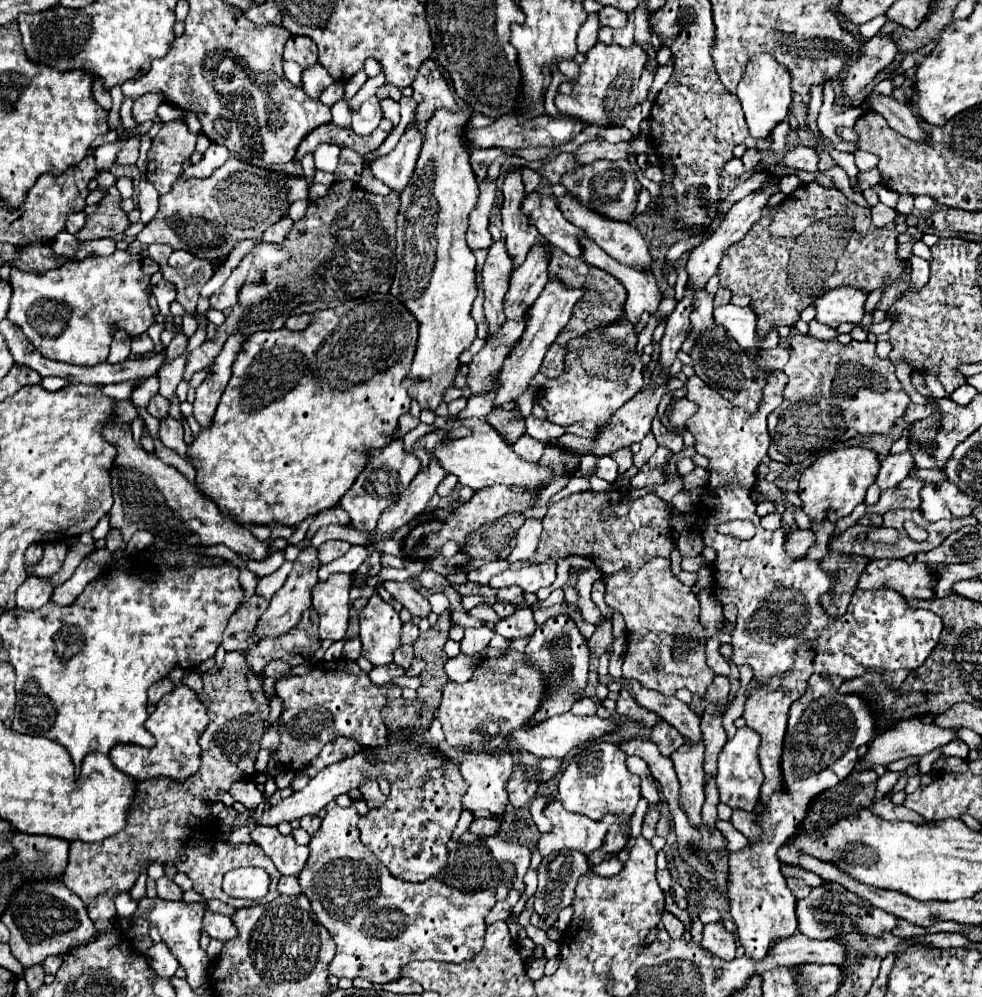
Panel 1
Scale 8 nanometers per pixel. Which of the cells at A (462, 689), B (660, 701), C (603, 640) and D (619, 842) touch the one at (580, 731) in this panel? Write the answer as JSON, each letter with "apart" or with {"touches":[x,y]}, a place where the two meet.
{"A":{"touches":[512,731]},"B":"apart","C":"apart","D":{"touches":[590,741]}}

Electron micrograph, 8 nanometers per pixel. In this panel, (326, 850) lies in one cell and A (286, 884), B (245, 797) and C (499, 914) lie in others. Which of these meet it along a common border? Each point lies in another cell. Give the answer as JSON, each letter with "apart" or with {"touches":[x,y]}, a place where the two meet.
{"A":{"touches":[299,883]},"B":"apart","C":{"touches":[488,913]}}

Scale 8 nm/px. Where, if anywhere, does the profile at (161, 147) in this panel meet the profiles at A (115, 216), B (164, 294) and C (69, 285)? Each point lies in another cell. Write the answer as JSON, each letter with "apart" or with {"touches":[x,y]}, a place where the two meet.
{"A":"apart","B":"apart","C":"apart"}

